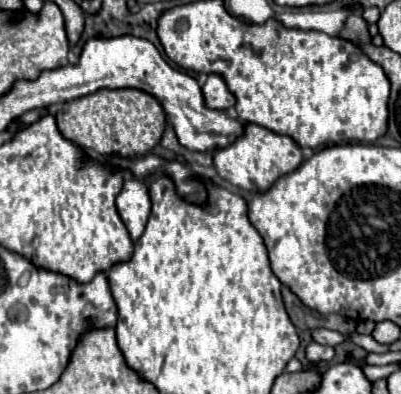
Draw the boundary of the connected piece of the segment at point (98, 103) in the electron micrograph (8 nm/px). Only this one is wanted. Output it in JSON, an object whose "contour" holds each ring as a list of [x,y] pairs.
{"contour":[[[119,88],[119,90],[97,90],[89,96],[71,100],[57,108],[57,128],[59,132],[79,144],[81,148],[93,150],[101,156],[121,156],[135,158],[147,154],[155,148],[165,132],[165,110],[161,102],[137,88]]]}

